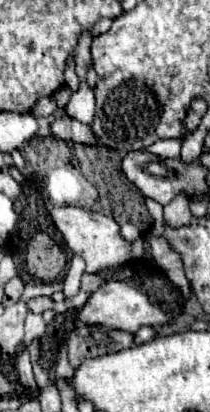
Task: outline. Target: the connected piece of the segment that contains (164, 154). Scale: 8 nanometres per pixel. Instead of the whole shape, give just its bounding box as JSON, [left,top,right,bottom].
[145,138,181,158]

